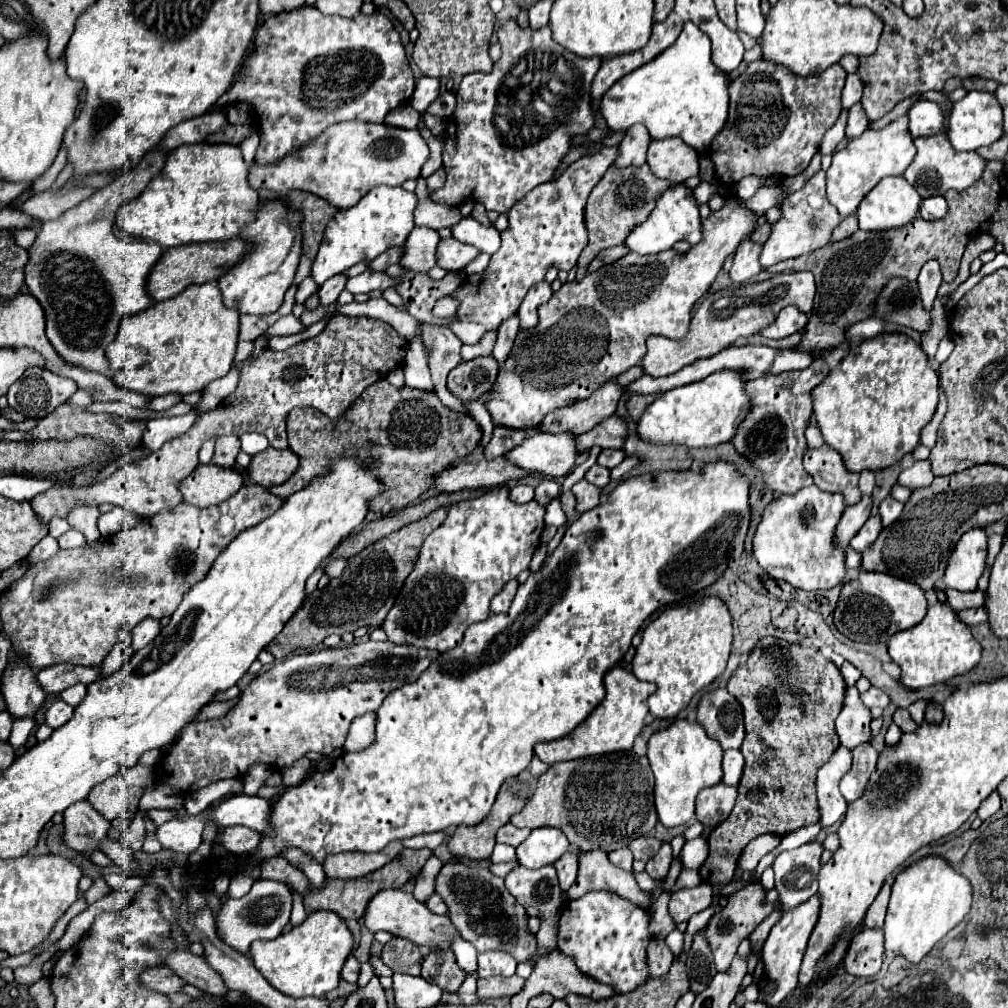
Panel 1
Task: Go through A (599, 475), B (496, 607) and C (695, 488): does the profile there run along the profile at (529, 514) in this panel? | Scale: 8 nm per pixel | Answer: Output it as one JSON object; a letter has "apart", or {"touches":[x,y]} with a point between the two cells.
{"A":"apart","B":{"touches":[496,594]},"C":{"touches":[463,634]}}

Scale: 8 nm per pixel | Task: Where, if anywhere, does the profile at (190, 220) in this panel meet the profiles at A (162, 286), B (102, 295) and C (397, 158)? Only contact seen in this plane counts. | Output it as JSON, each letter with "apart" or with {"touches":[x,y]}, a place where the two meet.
{"A":{"touches":[199,242]},"B":{"touches":[141,191]},"C":{"touches":[248,180]}}

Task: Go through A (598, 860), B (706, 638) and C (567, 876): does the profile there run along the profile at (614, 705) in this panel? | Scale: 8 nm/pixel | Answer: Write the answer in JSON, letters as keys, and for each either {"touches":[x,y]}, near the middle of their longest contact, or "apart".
{"A":"apart","B":{"touches":[646,681]},"C":"apart"}

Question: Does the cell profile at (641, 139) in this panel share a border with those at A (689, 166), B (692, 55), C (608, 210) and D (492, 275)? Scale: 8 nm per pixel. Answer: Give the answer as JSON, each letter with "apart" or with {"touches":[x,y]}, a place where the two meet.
{"A":{"touches":[647,151]},"B":{"touches":[643,126]},"C":{"touches":[628,166]},"D":{"touches":[616,156]}}

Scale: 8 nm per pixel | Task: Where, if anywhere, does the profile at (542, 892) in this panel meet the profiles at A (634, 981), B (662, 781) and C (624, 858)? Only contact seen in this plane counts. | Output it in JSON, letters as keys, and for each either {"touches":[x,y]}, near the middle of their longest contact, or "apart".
{"A":{"touches":[557,923]},"B":"apart","C":"apart"}

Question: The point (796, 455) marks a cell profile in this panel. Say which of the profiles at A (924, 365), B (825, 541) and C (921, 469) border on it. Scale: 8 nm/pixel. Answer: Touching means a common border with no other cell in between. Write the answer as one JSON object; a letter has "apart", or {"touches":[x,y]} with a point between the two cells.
{"A":{"touches":[811,395]},"B":{"touches":[794,492]},"C":"apart"}

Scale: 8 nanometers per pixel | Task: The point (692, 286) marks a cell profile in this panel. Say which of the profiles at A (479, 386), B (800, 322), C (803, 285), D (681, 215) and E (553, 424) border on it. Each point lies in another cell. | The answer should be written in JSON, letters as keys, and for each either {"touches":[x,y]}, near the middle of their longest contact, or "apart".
{"A":{"touches":[496,378]},"B":"apart","C":{"touches":[666,336]},"D":{"touches":[649,254]},"E":{"touches":[572,404]}}

